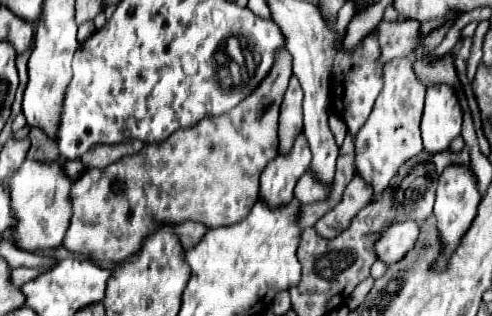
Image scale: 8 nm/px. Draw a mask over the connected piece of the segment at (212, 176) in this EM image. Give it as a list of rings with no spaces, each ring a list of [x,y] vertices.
[[[285,50],[285,56],[277,60],[273,72],[269,72],[269,76],[263,80],[261,88],[253,92],[253,96],[247,96],[237,108],[233,108],[233,112],[225,116],[203,120],[203,124],[197,124],[197,128],[173,132],[173,136],[169,136],[165,144],[153,144],[149,164],[143,160],[143,148],[141,154],[123,158],[103,170],[85,170],[83,176],[71,188],[73,218],[63,240],[63,246],[69,252],[79,252],[93,260],[123,262],[141,250],[143,240],[147,240],[155,232],[157,224],[161,226],[193,220],[205,224],[207,228],[219,228],[241,222],[259,198],[259,176],[263,168],[279,152],[277,118],[289,78],[291,56]]]

